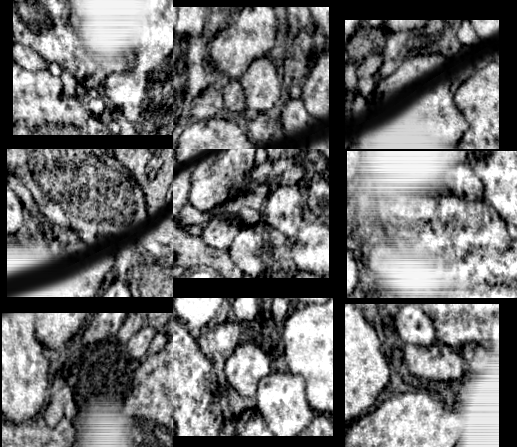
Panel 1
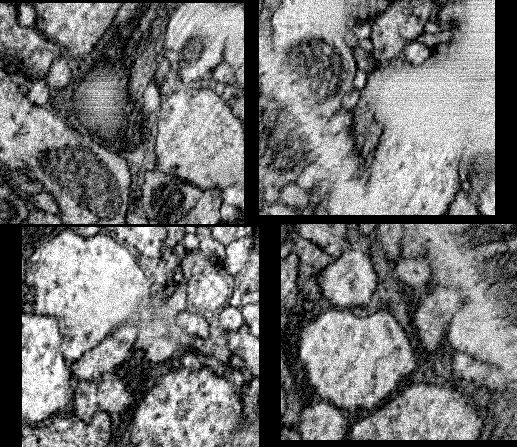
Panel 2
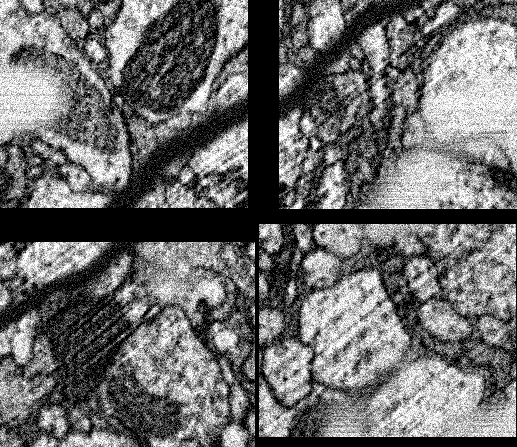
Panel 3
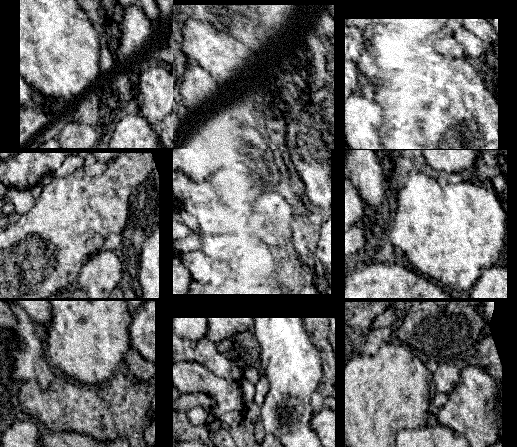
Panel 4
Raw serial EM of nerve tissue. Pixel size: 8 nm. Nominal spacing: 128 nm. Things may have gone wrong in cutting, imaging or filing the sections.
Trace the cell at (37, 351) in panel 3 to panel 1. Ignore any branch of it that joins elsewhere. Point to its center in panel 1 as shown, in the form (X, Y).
(63, 403)

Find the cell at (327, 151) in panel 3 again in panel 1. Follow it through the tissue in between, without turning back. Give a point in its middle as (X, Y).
(294, 175)

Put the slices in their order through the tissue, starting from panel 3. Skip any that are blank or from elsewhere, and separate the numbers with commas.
3, 1, 4, 2

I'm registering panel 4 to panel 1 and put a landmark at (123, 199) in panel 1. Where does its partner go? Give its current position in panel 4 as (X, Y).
(324, 137)

